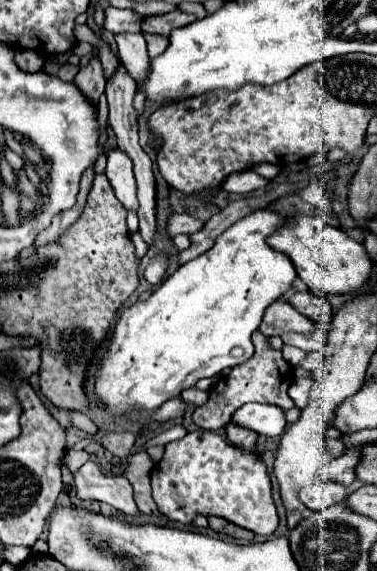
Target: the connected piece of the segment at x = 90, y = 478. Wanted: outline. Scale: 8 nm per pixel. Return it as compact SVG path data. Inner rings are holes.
M88 461L74 473L76 479L76 495L78 499L98 499L102 503L110 503L114 509L122 511L124 515L138 515L140 509L132 497L132 485L126 475L104 475L100 465Z

